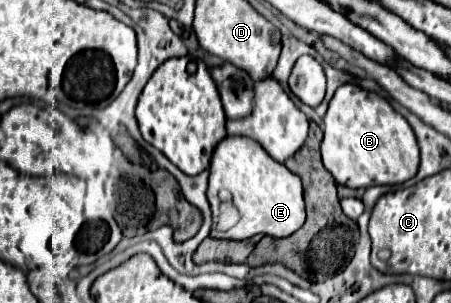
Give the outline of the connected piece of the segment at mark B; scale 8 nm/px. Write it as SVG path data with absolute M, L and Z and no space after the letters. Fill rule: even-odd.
M344 83L328 103L322 123L322 161L338 185L350 189L372 185L402 185L418 171L420 153L408 121L388 101L356 83Z

